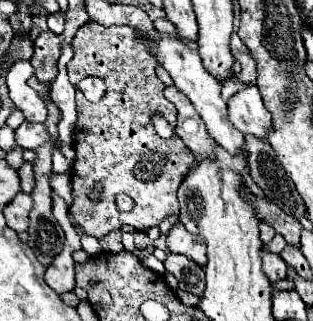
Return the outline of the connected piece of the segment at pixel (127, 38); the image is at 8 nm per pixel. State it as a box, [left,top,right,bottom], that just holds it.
[67,22,193,238]

